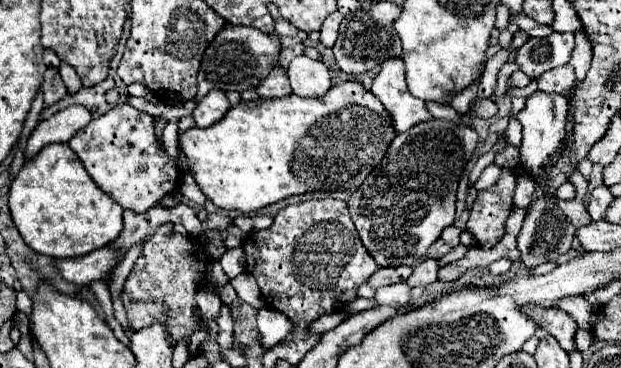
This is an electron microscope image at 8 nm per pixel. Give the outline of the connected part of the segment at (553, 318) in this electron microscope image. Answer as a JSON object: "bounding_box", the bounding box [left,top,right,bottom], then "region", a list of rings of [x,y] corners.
{"bounding_box":[522,306,578,352],"region":[[[522,306],[522,312],[530,314],[540,328],[548,330],[548,334],[552,334],[566,352],[576,350],[574,332],[576,332],[578,326],[576,326],[574,318],[568,312],[564,312],[562,308],[542,310],[542,306],[532,306],[532,308],[530,306]]]}

